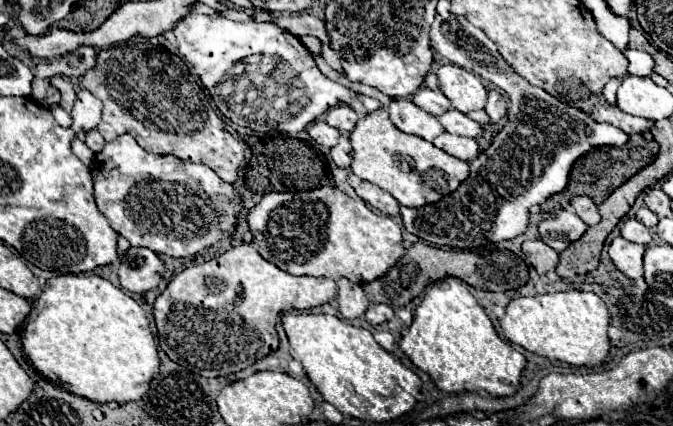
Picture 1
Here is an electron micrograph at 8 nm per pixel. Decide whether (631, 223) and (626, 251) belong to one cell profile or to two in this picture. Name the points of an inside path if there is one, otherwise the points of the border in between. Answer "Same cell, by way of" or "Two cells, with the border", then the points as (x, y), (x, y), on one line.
Two cells, with the border (620, 236), (622, 238), (625, 238), (626, 240), (629, 240), (630, 242), (635, 242), (637, 245), (642, 245), (646, 247)

